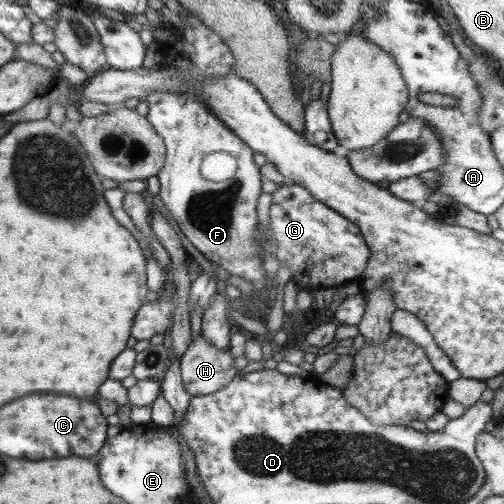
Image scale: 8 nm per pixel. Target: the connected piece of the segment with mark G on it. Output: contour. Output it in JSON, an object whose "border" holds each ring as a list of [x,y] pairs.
{"border":[[[285,181],[278,184],[278,188],[272,193],[272,201],[269,209],[270,228],[267,230],[266,243],[269,239],[275,241],[277,250],[276,257],[281,266],[287,266],[298,289],[315,292],[330,287],[338,287],[344,282],[358,278],[362,273],[368,261],[370,260],[370,248],[366,240],[360,236],[360,230],[351,220],[338,214],[326,204],[318,202],[306,188]]]}

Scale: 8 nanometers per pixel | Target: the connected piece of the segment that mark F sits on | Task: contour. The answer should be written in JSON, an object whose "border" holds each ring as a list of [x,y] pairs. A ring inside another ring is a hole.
{"border":[[[152,92],[146,100],[150,110],[146,119],[162,137],[167,150],[164,167],[157,174],[164,208],[176,220],[188,242],[192,242],[216,268],[224,268],[231,275],[248,280],[262,293],[267,292],[268,283],[258,283],[265,277],[256,213],[263,176],[252,158],[254,151],[212,114],[212,108],[198,96],[188,92]],[[216,151],[227,152],[237,160],[234,176],[222,182],[206,180],[200,174],[204,157]]]}

